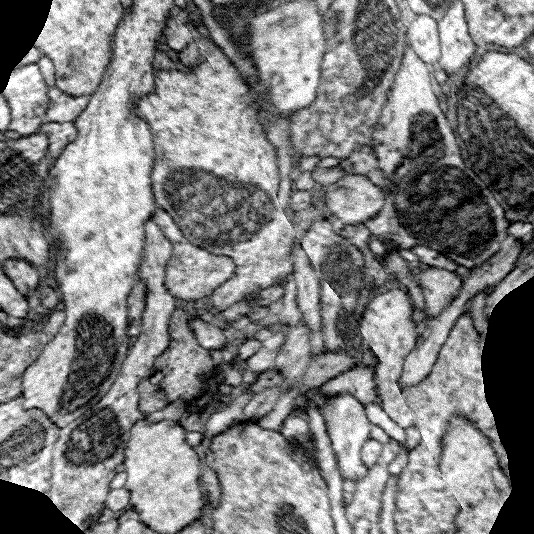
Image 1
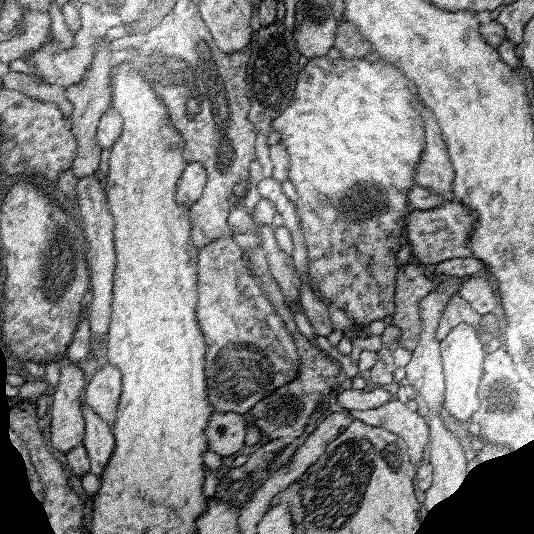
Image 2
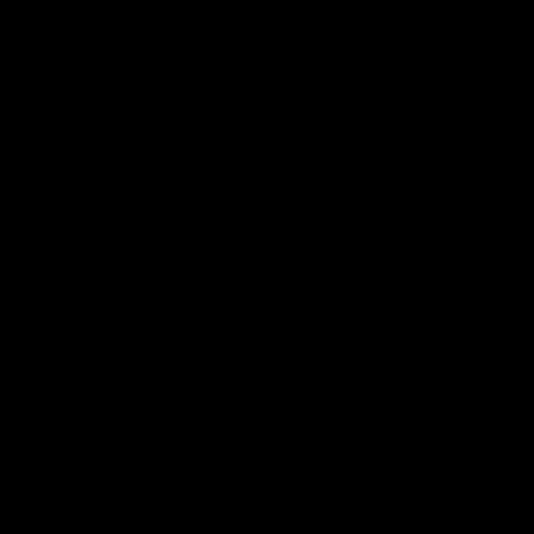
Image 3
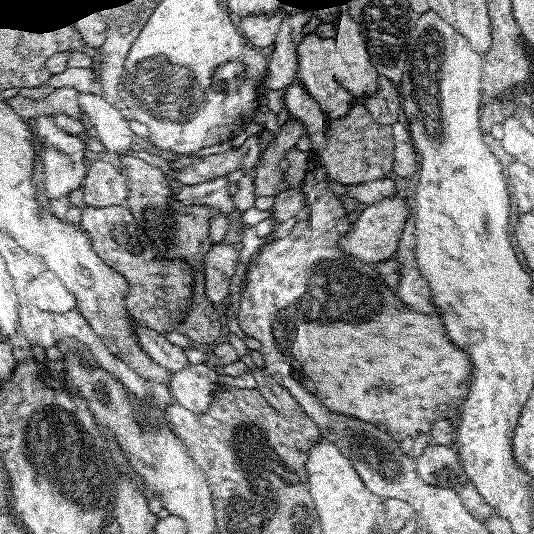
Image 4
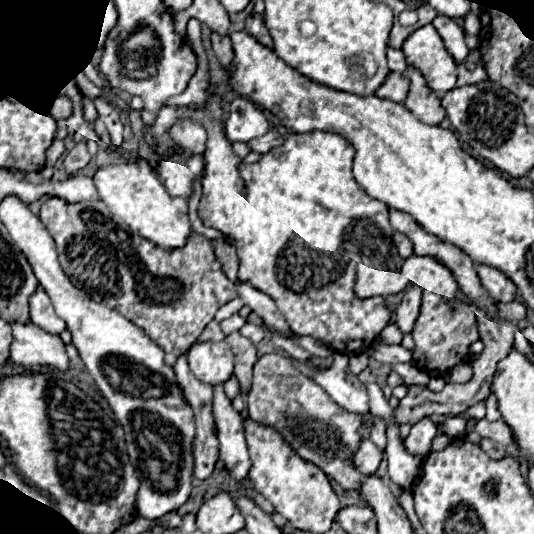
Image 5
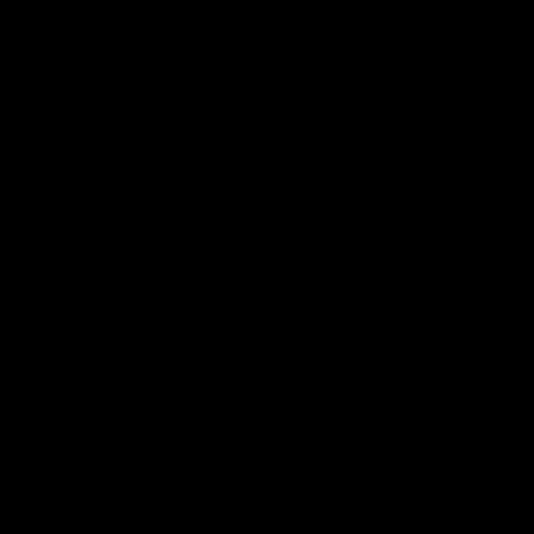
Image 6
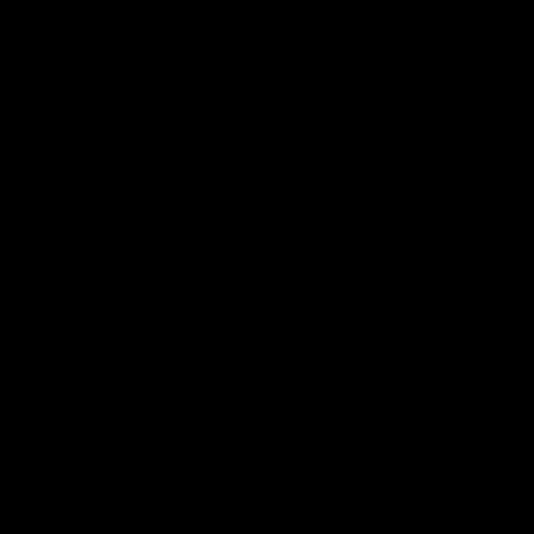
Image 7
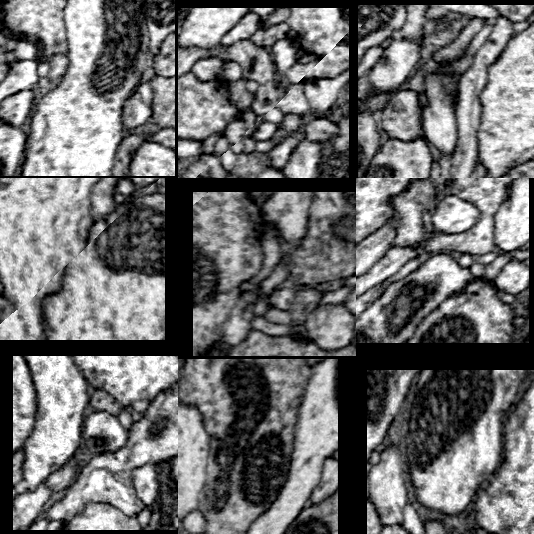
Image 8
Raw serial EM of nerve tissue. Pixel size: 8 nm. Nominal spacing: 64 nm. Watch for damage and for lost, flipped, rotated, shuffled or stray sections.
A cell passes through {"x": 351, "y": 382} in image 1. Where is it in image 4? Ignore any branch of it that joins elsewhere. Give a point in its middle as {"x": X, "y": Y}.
{"x": 209, "y": 193}

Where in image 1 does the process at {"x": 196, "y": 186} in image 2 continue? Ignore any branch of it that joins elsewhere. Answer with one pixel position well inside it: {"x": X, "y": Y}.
{"x": 355, "y": 199}

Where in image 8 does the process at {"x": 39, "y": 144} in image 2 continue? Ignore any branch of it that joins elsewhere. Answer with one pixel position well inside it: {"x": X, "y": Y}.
{"x": 434, "y": 532}

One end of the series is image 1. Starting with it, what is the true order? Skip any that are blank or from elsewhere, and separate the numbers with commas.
1, 5, 8, 4, 2

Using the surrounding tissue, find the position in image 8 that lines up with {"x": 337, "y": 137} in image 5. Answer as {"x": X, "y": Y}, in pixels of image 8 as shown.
{"x": 44, "y": 333}

